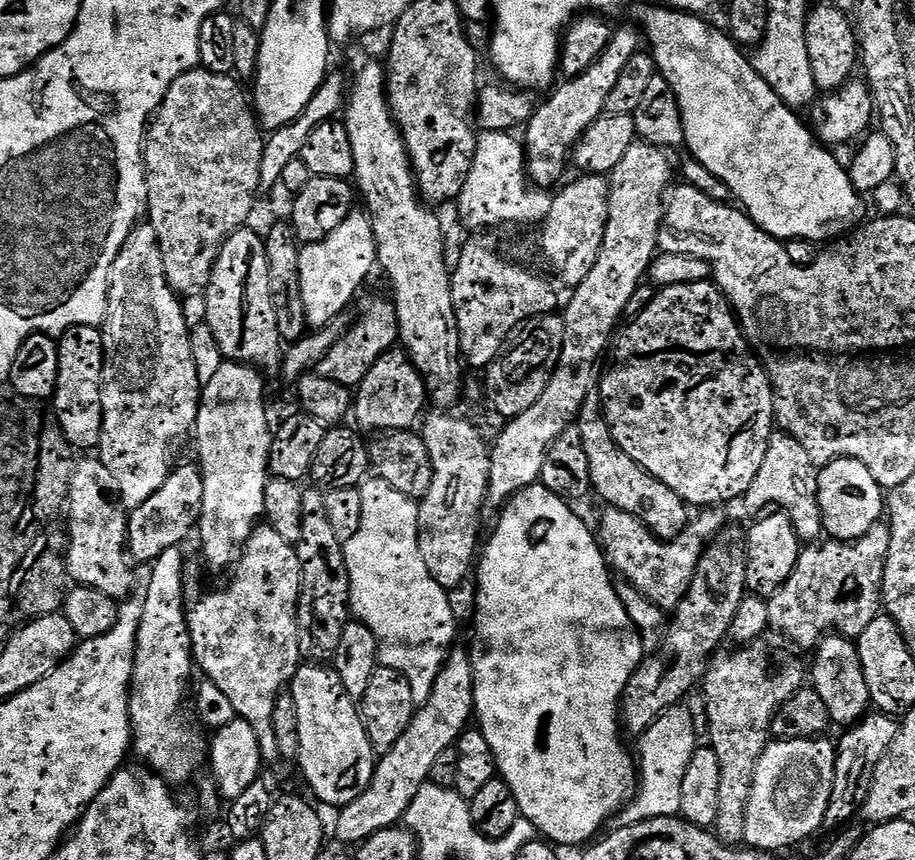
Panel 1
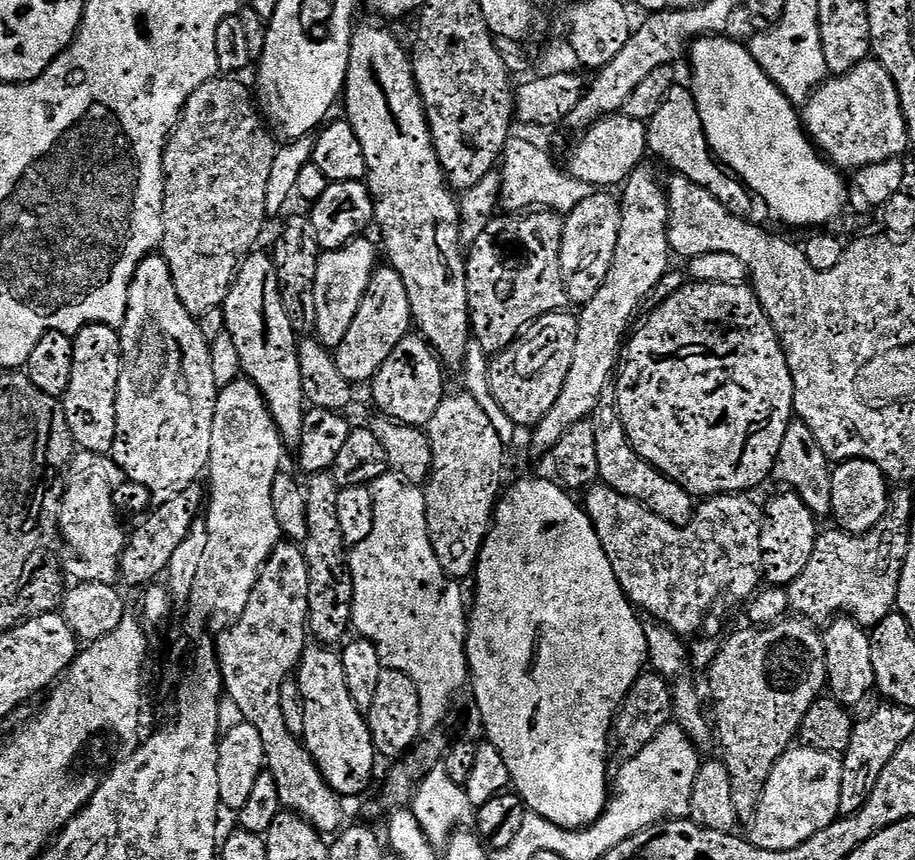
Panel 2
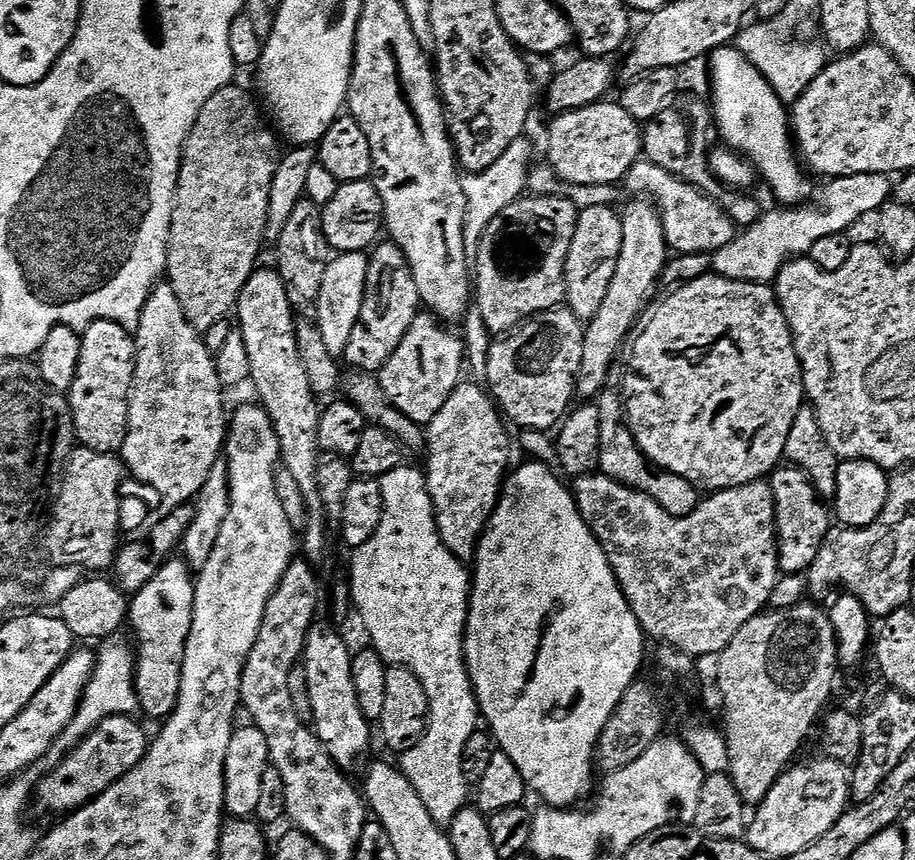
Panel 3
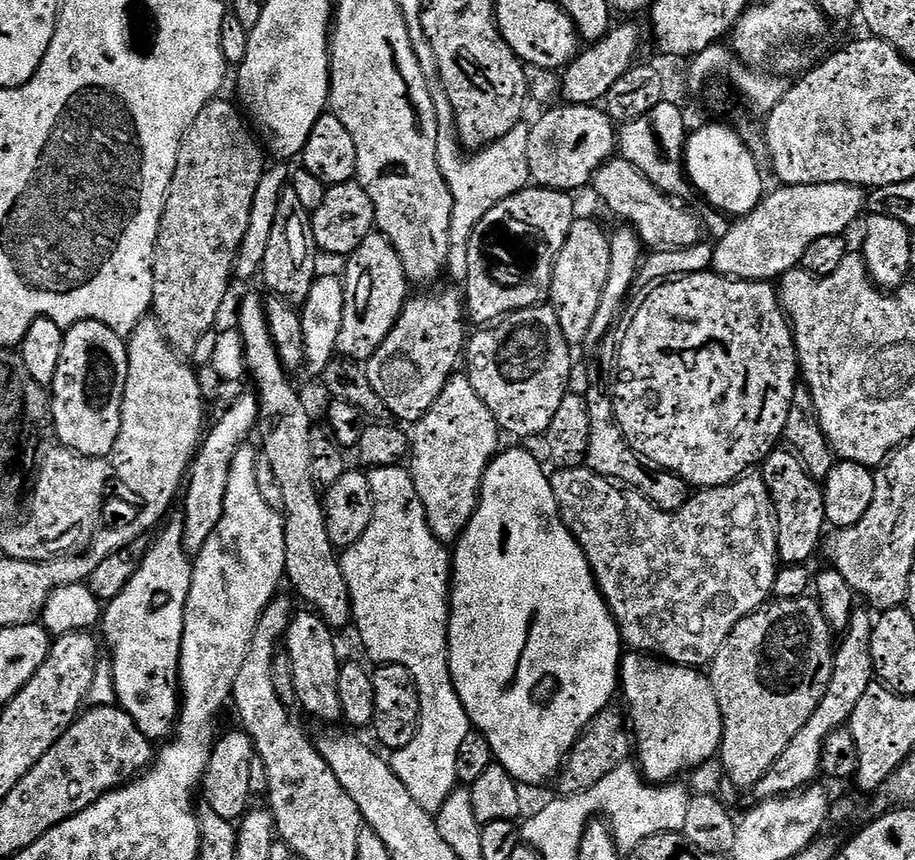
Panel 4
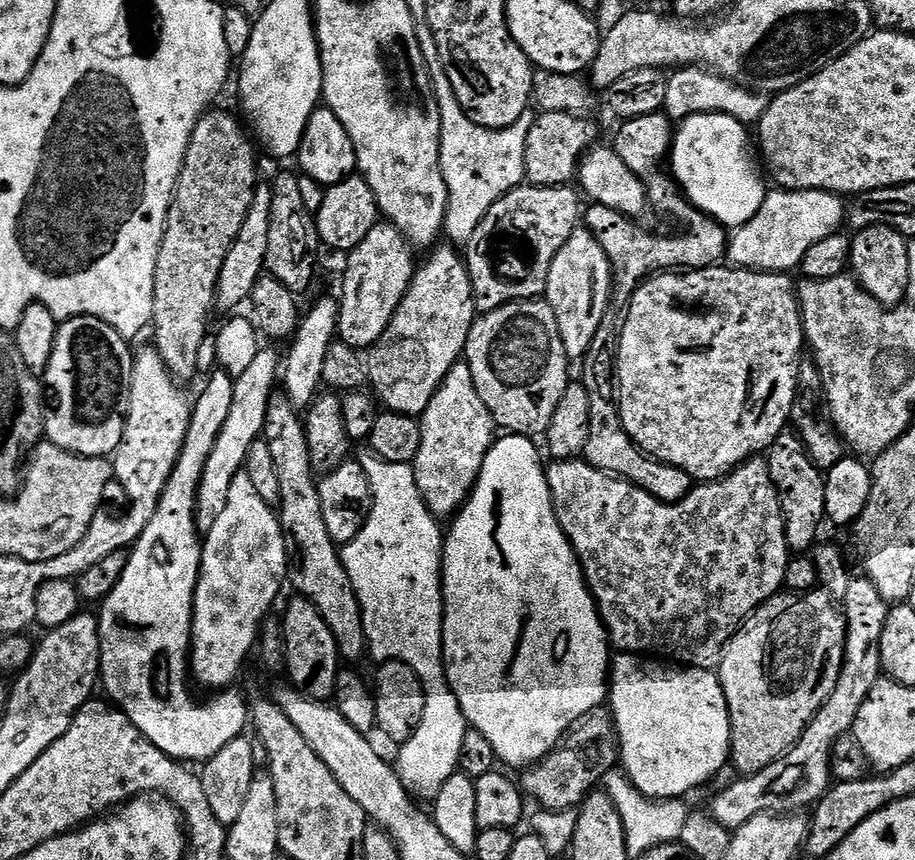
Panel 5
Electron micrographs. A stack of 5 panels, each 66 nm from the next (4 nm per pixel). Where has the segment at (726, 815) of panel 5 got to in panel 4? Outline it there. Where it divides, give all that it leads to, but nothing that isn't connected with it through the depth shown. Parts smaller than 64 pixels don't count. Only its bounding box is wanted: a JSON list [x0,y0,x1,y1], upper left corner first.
[752,610,874,801]

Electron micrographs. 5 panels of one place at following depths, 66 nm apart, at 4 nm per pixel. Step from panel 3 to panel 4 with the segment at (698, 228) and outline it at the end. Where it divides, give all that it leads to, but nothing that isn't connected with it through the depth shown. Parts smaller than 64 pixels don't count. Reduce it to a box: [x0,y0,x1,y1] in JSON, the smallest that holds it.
[595,158,701,252]

